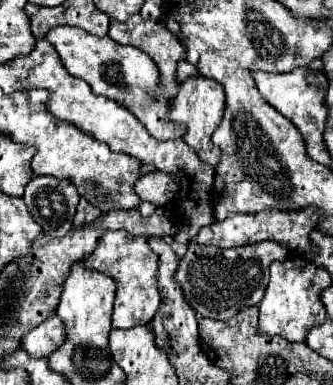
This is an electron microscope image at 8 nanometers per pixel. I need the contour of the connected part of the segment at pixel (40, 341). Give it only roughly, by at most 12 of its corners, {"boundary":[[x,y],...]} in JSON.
{"boundary":[[58,316],[46,318],[22,338],[22,350],[44,358],[64,342]]}

